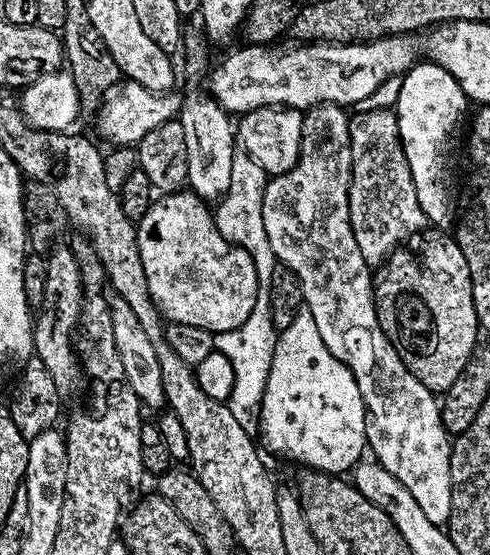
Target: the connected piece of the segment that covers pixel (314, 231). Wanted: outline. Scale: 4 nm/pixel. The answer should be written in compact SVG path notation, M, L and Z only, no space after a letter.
M319 104L316 108L306 109L301 154L293 173L295 188L268 186L265 190L261 206L265 234L269 234L269 246L273 246L276 261L297 274L303 287L305 308L312 312L321 340L356 379L367 413L366 447L370 455L385 470L389 470L389 474L393 474L393 478L397 478L409 494L413 494L417 506L421 506L429 522L443 526L451 519L452 441L441 422L441 404L436 393L430 392L421 381L413 378L377 322L373 272L365 258L361 258L361 250L357 250L357 238L353 234L349 214L351 122L348 113L343 112L346 111L338 104Z

